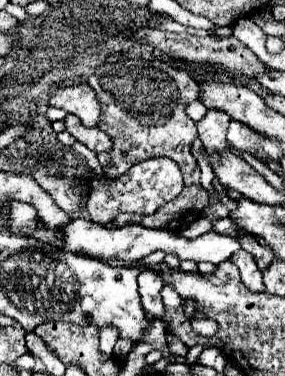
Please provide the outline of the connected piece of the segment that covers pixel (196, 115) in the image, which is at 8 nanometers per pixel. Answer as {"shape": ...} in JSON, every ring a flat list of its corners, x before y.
{"shape":[[193,101,193,103,189,103,187,105,187,109,185,109,185,113,193,119,193,121,201,121,203,117,205,117,205,113,207,113,207,109,199,103,199,101]]}

